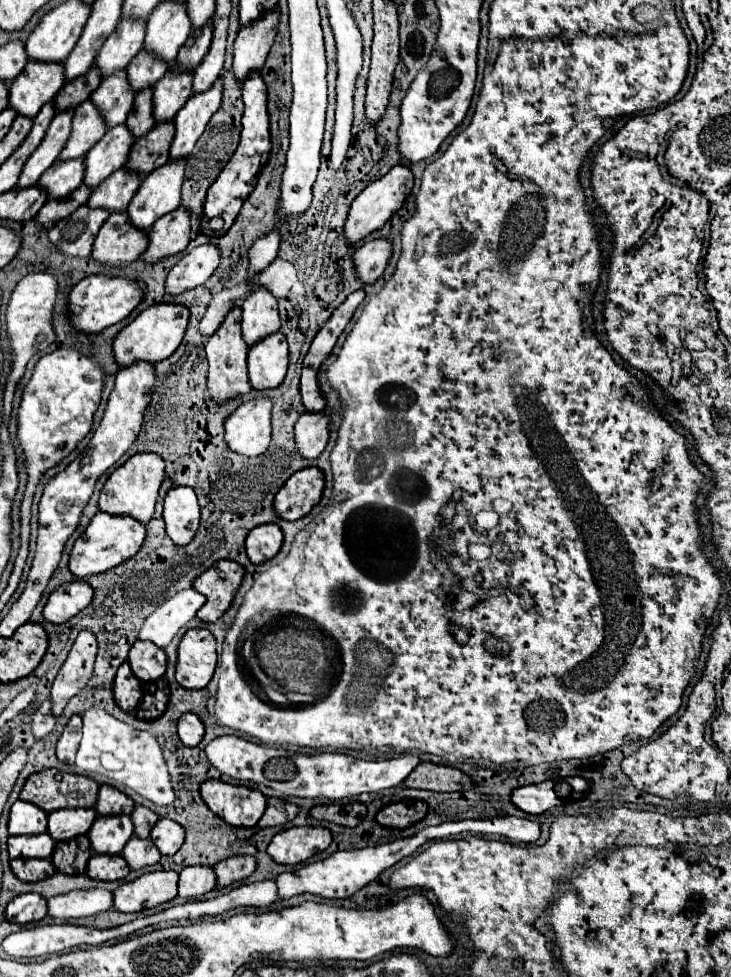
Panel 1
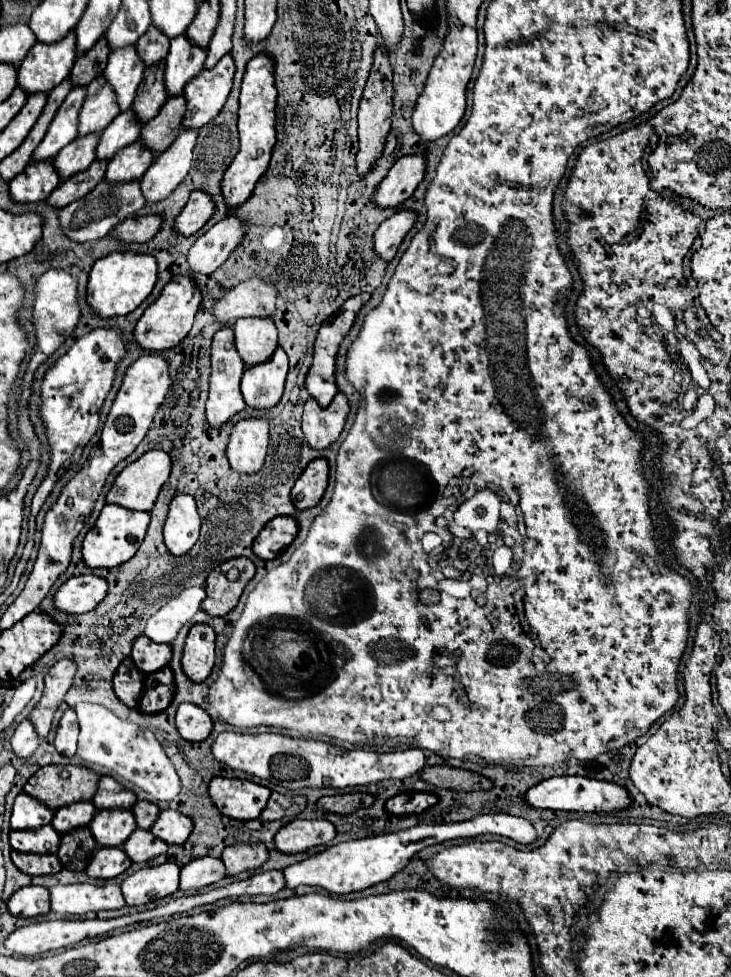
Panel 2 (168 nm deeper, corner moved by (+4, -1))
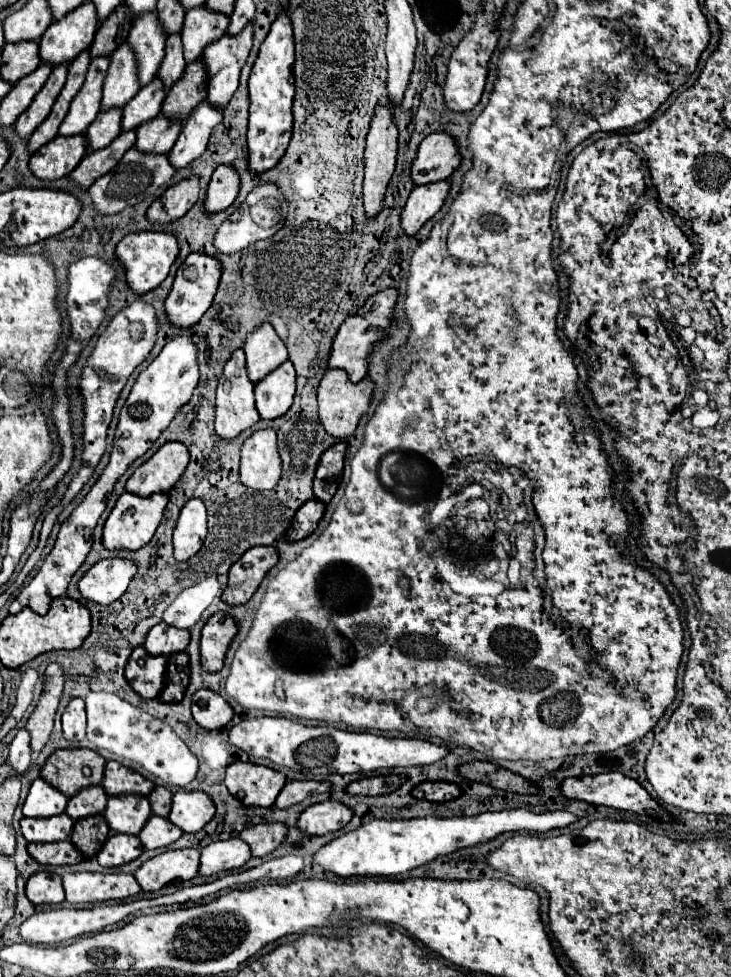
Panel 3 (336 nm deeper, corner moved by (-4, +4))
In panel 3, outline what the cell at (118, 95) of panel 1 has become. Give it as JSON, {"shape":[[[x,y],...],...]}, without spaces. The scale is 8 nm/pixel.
{"shape":[[[150,12],[150,14],[144,14],[142,18],[138,18],[134,22],[134,26],[130,28],[126,42],[134,50],[140,86],[150,84],[164,58],[164,44],[166,44],[166,38],[164,38],[164,32],[160,30],[156,12]]]}

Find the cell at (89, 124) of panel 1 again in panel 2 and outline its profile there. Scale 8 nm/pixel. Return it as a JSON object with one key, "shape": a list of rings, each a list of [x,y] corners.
{"shape":[[[100,75],[98,79],[94,79],[88,85],[86,101],[84,101],[82,111],[80,111],[78,135],[102,131],[118,113],[120,113],[120,107],[118,107],[114,89],[106,81],[106,77]]]}

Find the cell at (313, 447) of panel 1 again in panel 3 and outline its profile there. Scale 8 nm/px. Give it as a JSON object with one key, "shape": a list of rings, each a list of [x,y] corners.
{"shape":[[[328,370],[318,386],[318,416],[320,416],[324,430],[334,438],[340,438],[340,440],[348,438],[356,430],[358,420],[366,414],[372,390],[374,390],[374,382],[366,378],[358,384],[352,384],[348,382],[342,370]]]}

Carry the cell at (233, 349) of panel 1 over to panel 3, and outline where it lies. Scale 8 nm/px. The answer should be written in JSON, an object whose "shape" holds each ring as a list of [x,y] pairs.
{"shape":[[[234,350],[234,356],[224,366],[224,376],[218,382],[216,390],[216,434],[222,438],[236,438],[242,430],[250,428],[260,420],[260,414],[254,406],[254,384],[248,378],[244,350]]]}

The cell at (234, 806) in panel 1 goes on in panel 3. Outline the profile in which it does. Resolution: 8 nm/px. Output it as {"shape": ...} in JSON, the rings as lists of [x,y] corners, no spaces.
{"shape":[[[236,762],[226,768],[224,780],[228,792],[238,798],[244,806],[264,806],[270,808],[286,784],[284,774],[270,770],[266,766],[256,766],[250,762]]]}

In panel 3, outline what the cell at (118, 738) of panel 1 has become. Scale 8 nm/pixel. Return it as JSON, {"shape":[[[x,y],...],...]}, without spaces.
{"shape":[[[90,692],[84,702],[88,714],[86,738],[94,746],[104,748],[120,758],[138,762],[152,776],[174,788],[184,788],[196,778],[198,760],[194,758],[194,754],[190,754],[188,746],[174,734],[174,730],[162,720],[152,718],[148,712],[130,706],[126,700],[108,692]]]}

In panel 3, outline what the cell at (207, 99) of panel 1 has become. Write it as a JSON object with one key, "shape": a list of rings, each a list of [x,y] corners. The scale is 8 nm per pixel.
{"shape":[[[248,24],[236,36],[222,36],[212,42],[204,54],[204,66],[208,74],[208,104],[224,108],[238,88],[240,70],[246,64],[252,48],[252,26]]]}

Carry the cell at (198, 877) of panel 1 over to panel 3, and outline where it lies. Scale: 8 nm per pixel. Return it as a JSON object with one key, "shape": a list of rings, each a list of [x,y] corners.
{"shape":[[[240,838],[218,840],[202,848],[200,852],[200,876],[212,876],[244,866],[250,860],[250,848]]]}

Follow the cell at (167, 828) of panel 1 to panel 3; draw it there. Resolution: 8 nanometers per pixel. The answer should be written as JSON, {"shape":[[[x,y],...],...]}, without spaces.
{"shape":[[[178,790],[172,796],[172,810],[168,820],[180,826],[182,832],[198,832],[212,820],[214,812],[216,810],[208,794]]]}

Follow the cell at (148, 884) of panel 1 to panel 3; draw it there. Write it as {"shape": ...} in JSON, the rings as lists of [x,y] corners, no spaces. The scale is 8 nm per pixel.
{"shape":[[[166,850],[144,862],[134,878],[144,892],[156,892],[176,880],[186,882],[198,874],[198,850]]]}

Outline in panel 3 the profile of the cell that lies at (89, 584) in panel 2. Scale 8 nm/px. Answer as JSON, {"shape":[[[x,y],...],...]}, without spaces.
{"shape":[[[108,558],[96,562],[78,582],[80,594],[96,604],[112,604],[118,600],[132,576],[136,574],[136,564],[122,558]]]}

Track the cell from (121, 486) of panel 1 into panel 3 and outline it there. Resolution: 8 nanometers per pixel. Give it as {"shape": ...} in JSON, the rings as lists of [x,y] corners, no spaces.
{"shape":[[[166,442],[152,458],[134,470],[126,482],[126,492],[138,496],[168,492],[186,470],[188,460],[188,448],[182,442]]]}

